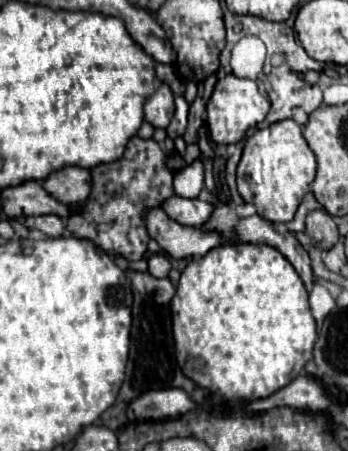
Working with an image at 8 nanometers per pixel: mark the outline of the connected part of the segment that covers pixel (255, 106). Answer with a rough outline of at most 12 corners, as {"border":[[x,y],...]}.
{"border":[[226,74],[206,106],[216,144],[240,142],[270,102],[254,80]]}

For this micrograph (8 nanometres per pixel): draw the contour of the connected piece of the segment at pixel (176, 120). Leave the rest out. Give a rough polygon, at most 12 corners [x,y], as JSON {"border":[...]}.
{"border":[[176,96],[176,112],[166,128],[176,140],[186,130],[188,102]]}

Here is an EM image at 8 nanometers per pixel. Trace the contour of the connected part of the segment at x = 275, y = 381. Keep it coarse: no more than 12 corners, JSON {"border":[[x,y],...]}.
{"border":[[272,246],[190,262],[176,362],[230,402],[312,358],[316,322]]}

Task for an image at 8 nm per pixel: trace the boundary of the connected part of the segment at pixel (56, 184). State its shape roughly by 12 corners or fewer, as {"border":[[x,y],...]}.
{"border":[[66,166],[42,180],[62,204],[78,204],[90,192],[90,172]]}

